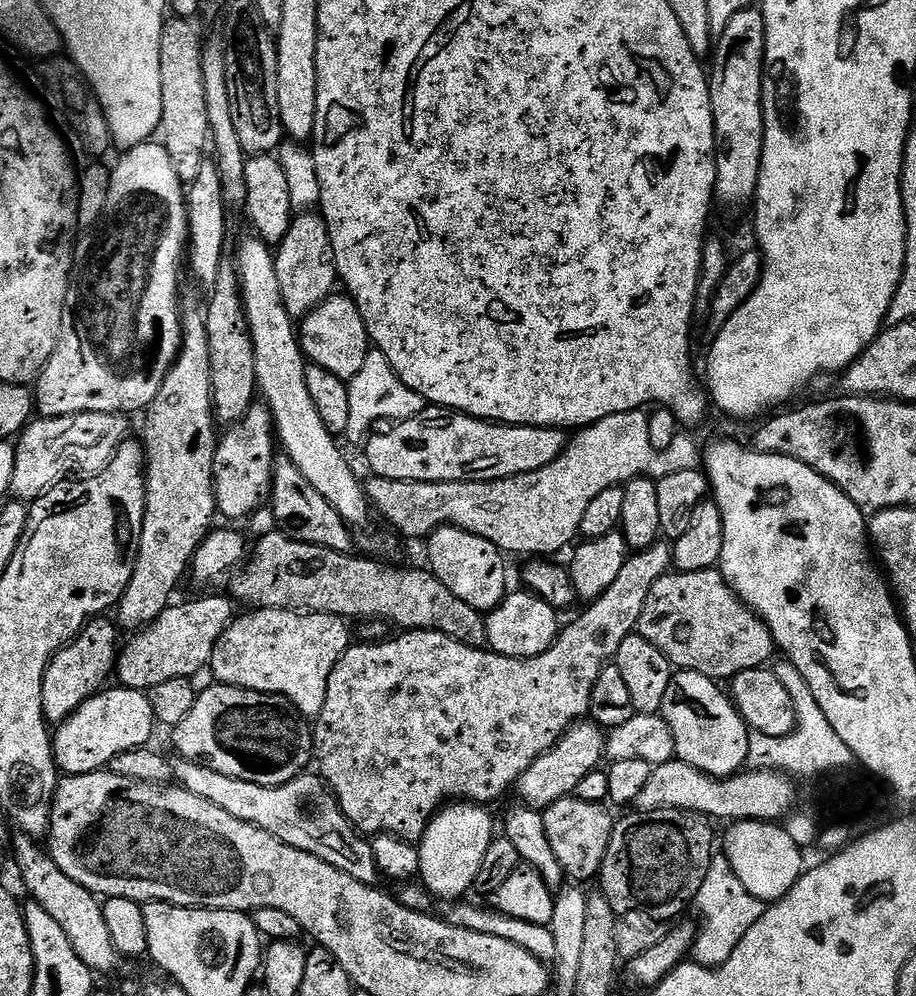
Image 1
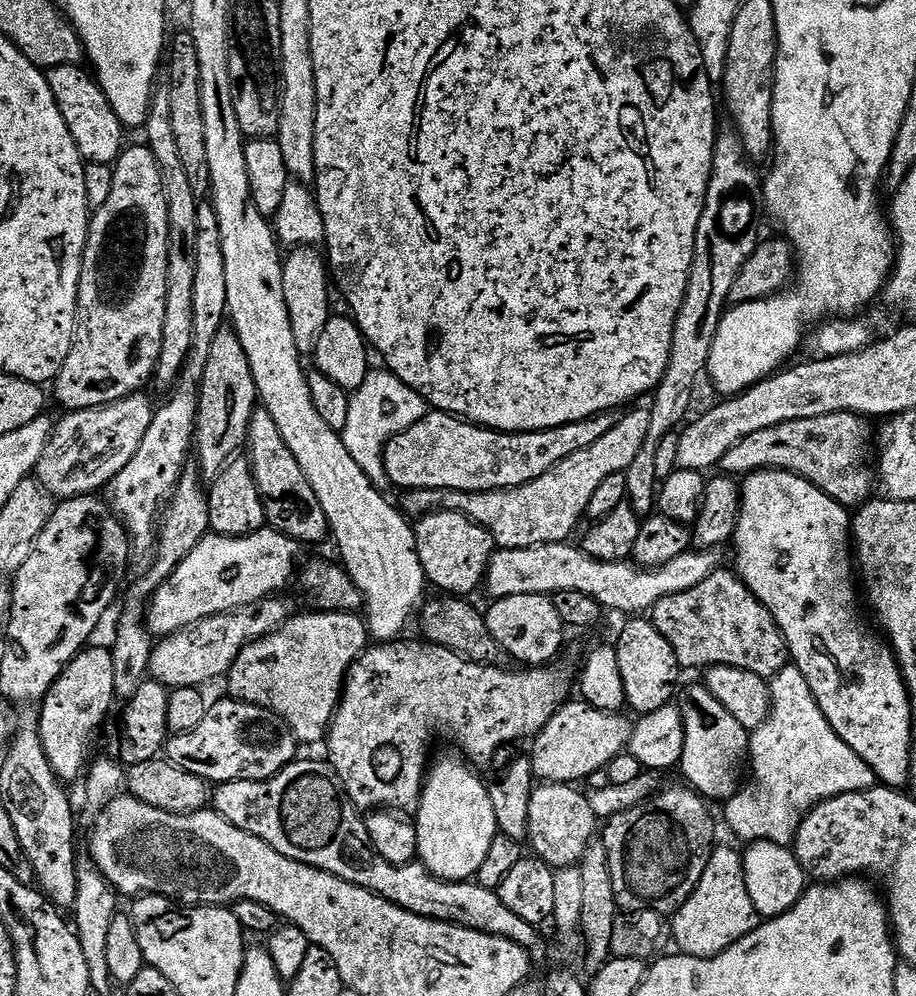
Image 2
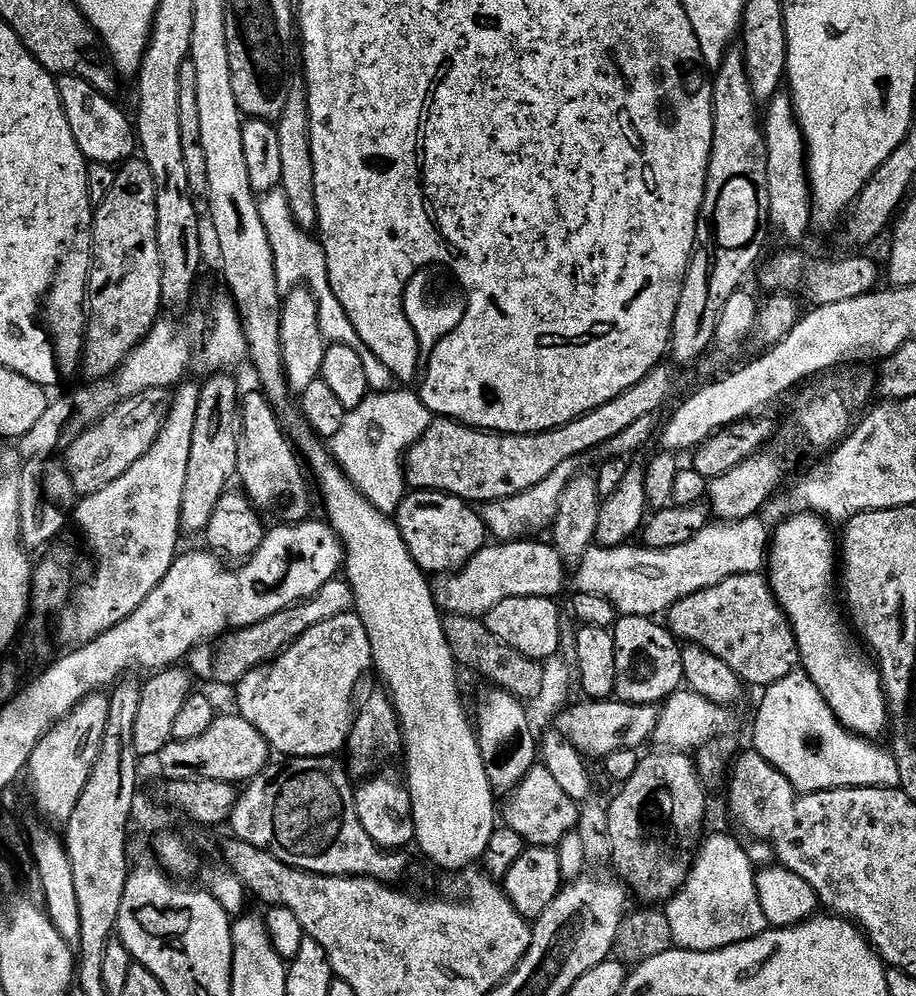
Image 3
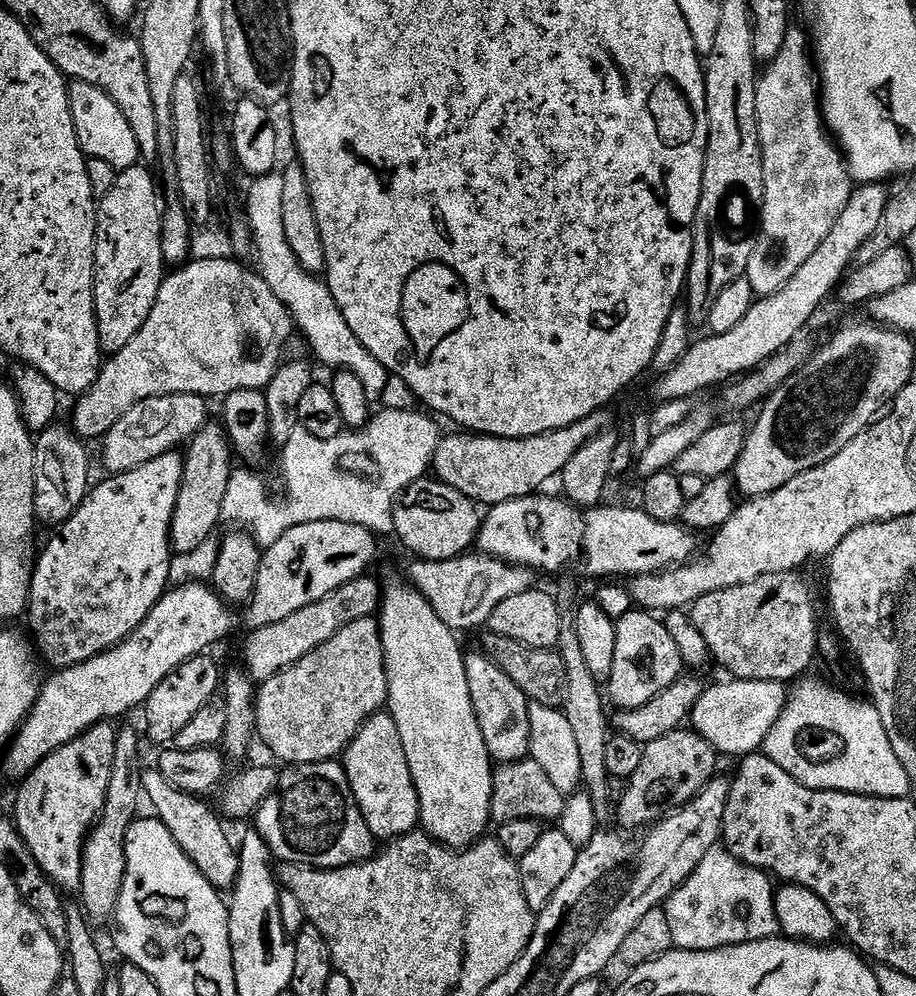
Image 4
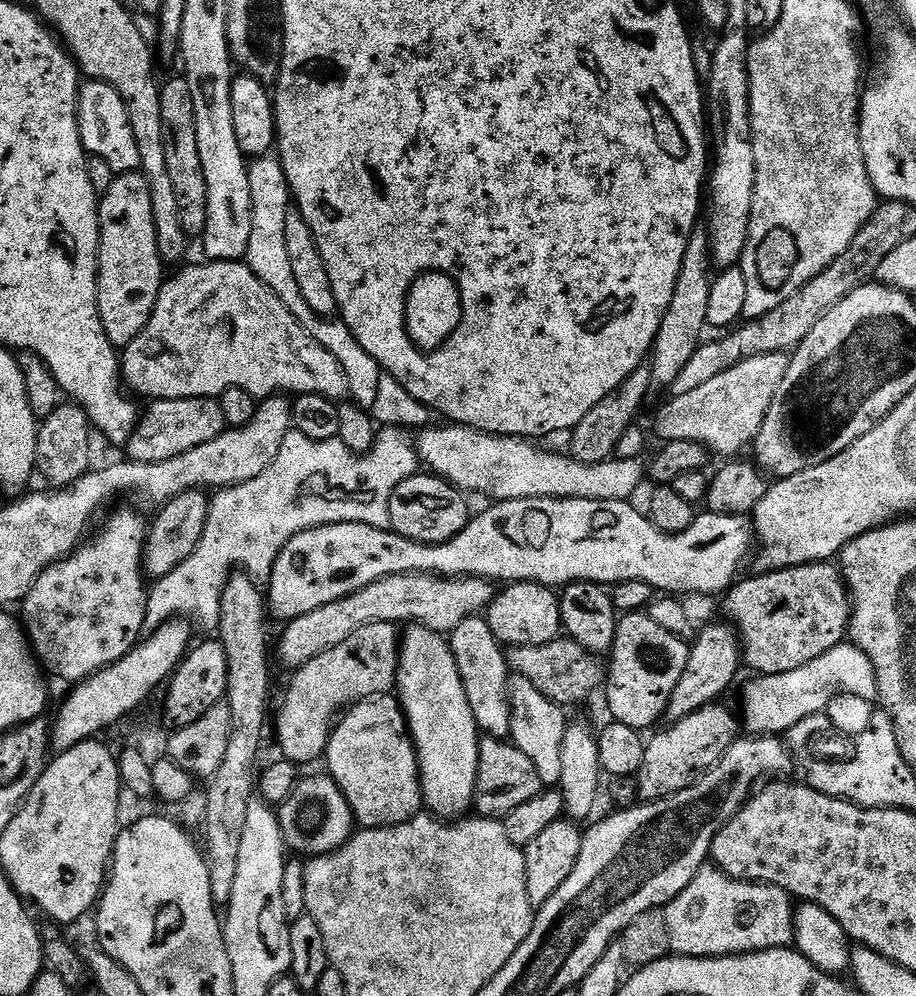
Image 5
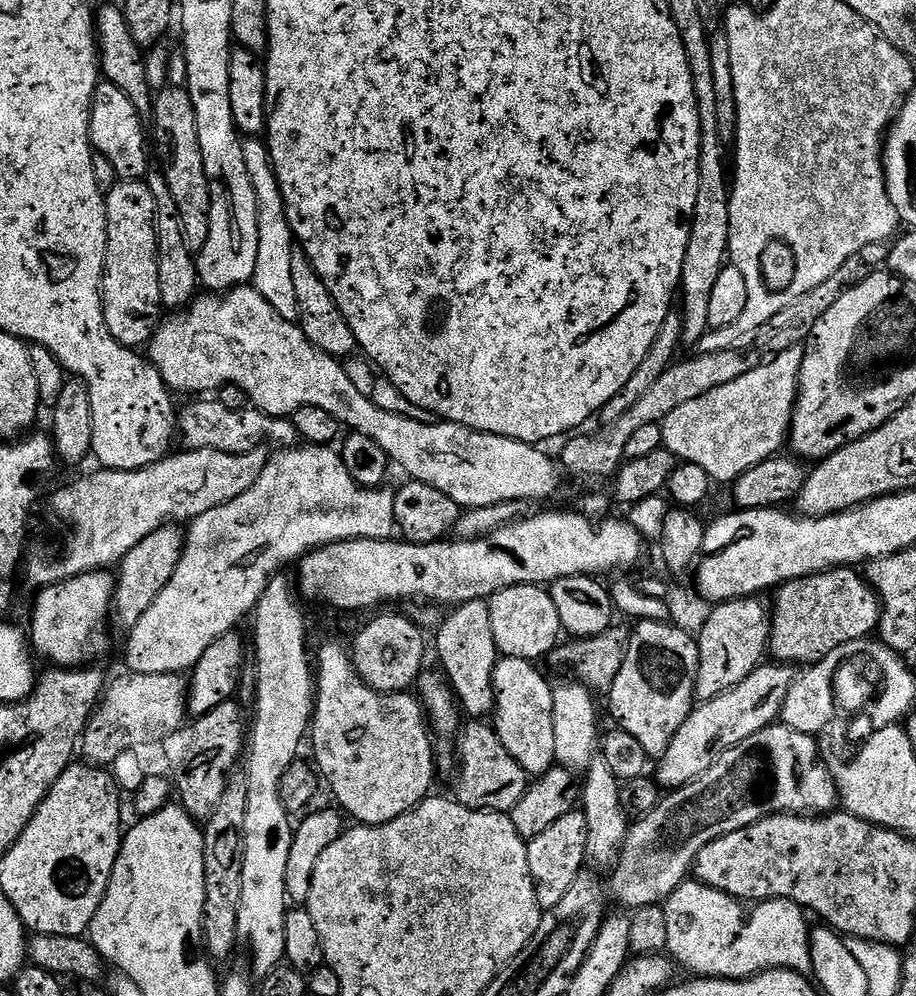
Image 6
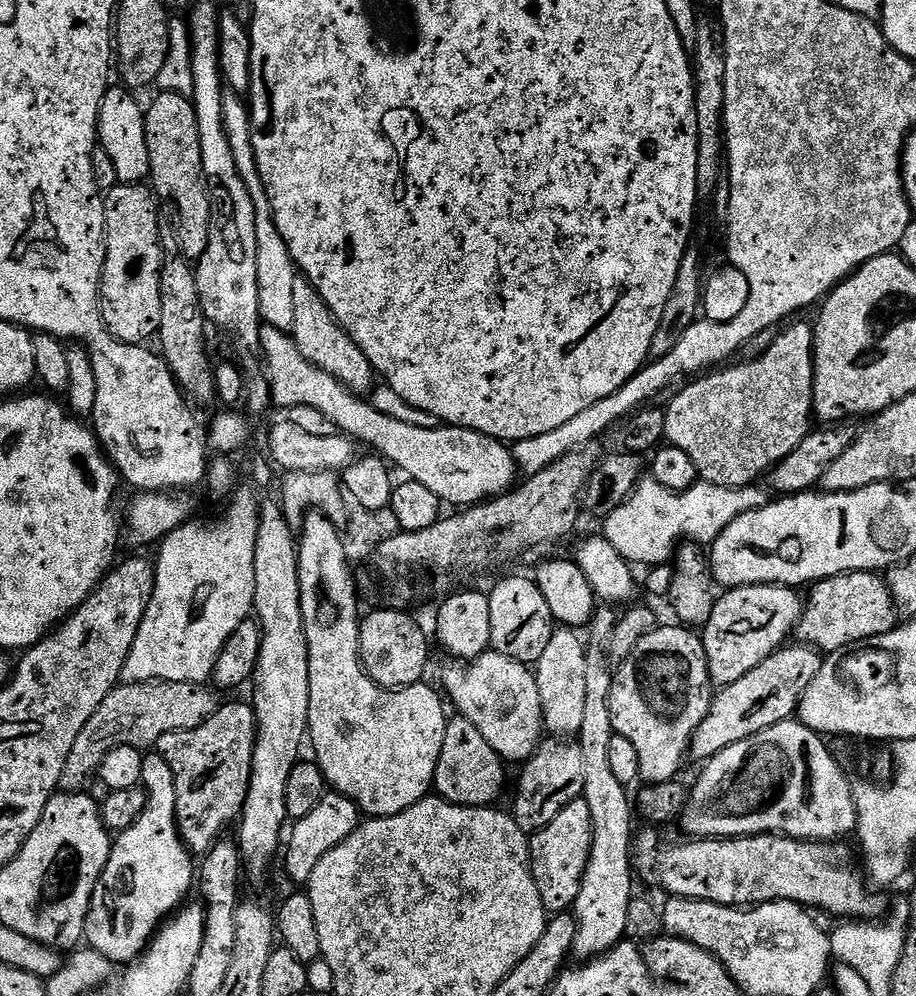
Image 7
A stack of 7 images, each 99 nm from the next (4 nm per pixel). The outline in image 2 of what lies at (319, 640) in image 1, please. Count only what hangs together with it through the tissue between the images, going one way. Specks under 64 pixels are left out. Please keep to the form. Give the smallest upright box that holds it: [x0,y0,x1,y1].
[226,611,370,745]

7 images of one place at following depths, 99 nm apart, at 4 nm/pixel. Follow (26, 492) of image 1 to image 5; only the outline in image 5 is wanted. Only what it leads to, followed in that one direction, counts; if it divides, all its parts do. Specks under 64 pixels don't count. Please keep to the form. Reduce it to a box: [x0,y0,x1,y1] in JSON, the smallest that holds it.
[126,396,226,464]

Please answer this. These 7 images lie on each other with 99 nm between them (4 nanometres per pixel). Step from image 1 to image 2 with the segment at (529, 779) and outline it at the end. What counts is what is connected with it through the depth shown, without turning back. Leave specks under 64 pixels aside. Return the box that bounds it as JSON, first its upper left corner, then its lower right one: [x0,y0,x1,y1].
[531,702,633,784]

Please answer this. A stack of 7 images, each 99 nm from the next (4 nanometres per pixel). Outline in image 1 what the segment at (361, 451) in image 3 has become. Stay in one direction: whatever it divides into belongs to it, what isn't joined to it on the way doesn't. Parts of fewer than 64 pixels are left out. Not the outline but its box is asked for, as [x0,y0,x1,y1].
[346,350,426,441]

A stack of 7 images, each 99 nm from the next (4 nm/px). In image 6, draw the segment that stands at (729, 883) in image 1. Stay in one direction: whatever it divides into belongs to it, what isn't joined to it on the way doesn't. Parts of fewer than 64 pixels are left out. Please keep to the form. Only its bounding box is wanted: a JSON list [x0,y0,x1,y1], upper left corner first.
[662,878,812,980]

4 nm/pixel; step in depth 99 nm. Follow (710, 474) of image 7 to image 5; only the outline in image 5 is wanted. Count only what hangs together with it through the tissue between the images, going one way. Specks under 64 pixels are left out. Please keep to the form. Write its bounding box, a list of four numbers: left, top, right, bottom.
[656,352,789,458]

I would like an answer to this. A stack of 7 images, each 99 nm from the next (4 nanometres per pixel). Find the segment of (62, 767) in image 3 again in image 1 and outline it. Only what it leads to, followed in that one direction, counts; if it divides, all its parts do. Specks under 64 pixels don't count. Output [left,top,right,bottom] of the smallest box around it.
[42,618,121,726]

